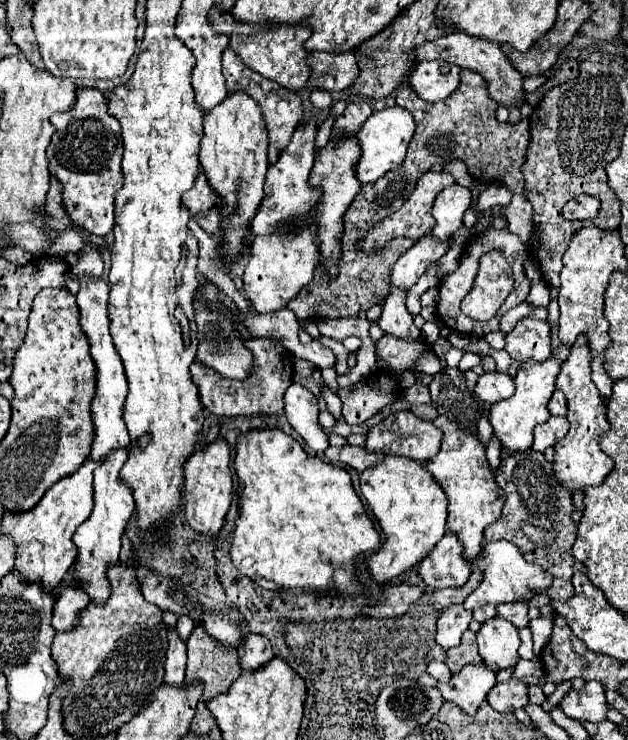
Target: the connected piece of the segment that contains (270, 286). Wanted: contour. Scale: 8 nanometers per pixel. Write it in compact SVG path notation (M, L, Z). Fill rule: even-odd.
M314 213L298 233L274 233L252 239L250 261L246 265L242 281L244 293L256 313L274 313L276 309L284 309L288 301L292 301L300 293L300 289L312 281L318 263L316 229L310 225L312 217Z

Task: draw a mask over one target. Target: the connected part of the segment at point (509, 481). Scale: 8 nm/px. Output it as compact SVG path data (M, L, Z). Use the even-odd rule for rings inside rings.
M528 449L524 453L514 453L514 455L502 453L502 463L496 471L496 483L504 491L504 509L502 509L500 521L494 521L484 531L486 541L506 539L514 543L522 551L528 563L536 563L554 575L554 581L548 589L548 597L556 601L568 601L568 597L572 597L572 591L574 591L570 581L572 575L576 571L584 571L584 565L576 561L572 555L572 545L576 541L576 523L570 517L574 511L572 493L568 493L568 489L558 485L558 481L552 475L552 463L546 461L546 457L534 449ZM522 523L530 523L542 529L556 529L554 545L548 549L536 549L528 541L528 537L522 533L522 527L520 527Z

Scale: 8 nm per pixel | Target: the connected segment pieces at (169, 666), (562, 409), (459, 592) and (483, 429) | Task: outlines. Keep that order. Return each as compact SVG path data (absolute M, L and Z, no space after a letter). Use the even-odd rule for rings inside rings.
M168 629L168 653L164 663L164 683L178 687L184 683L184 671L186 671L186 645L180 641L176 629Z
M554 391L554 395L552 395L552 399L550 399L550 405L548 405L550 409L550 413L552 415L566 415L566 397L564 397L564 393L560 393L560 391Z
M472 568L472 573L467 583L461 588L443 588L435 591L429 599L429 604L442 612L451 604L463 604L467 596L475 590L483 579L483 575L476 568Z
M486 405L486 411L482 413L482 419L480 419L480 423L478 423L478 437L480 437L480 441L484 443L484 445L488 445L490 443L490 439L492 439L492 425L490 425L490 421L488 421L488 413L490 413L490 405Z

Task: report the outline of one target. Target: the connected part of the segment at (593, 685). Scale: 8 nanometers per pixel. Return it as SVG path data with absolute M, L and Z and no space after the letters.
M588 681L582 689L570 687L568 693L562 697L558 707L564 711L566 717L572 717L576 721L604 721L606 719L606 697L604 689L598 681Z

